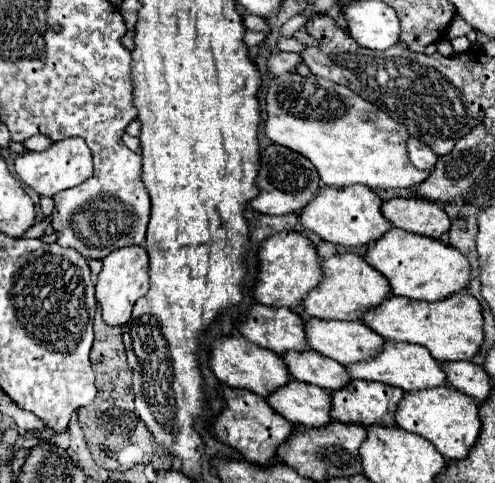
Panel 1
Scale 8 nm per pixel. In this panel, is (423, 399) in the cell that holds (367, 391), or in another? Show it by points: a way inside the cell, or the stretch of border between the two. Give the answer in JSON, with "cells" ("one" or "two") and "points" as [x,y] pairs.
{"cells":"two","points":[[397,425],[395,419],[396,410],[398,409],[398,404],[400,404],[402,398],[404,398],[405,393]]}

